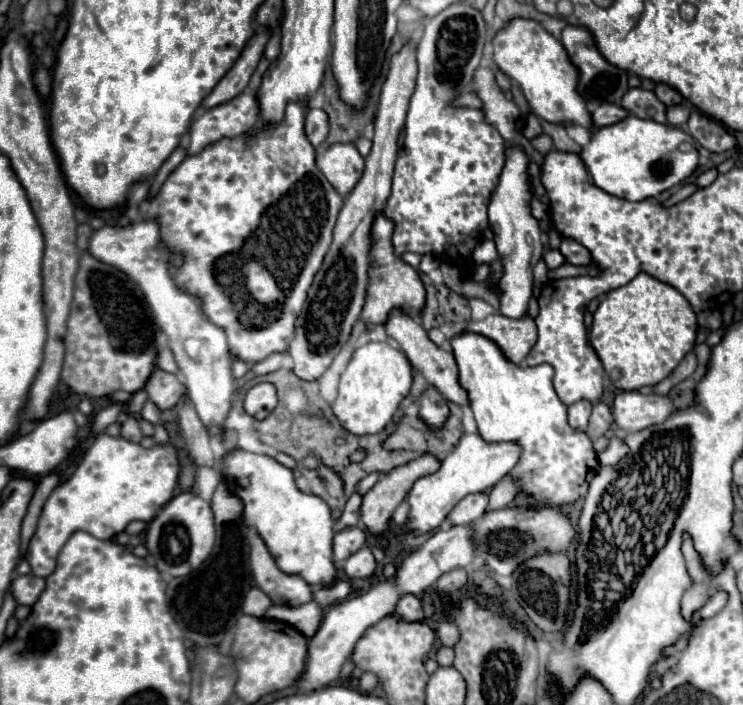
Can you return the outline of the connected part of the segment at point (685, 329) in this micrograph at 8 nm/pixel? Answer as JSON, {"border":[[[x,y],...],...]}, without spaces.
{"border":[[[641,272],[629,284],[605,294],[603,302],[593,314],[589,330],[589,346],[597,352],[609,380],[617,390],[639,390],[641,386],[655,386],[665,380],[681,362],[681,358],[693,348],[697,332],[697,316],[689,302],[669,284]]]}

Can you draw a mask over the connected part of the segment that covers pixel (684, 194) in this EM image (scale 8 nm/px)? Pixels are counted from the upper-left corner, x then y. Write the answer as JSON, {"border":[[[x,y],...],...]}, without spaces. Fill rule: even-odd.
{"border":[[[685,184],[685,186],[675,188],[675,192],[673,192],[673,195],[668,200],[663,202],[663,206],[669,208],[691,196],[695,190],[697,190],[697,188],[695,188],[693,184]]]}

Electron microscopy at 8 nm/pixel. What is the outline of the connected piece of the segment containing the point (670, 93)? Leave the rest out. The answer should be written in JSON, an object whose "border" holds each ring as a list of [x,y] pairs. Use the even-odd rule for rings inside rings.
{"border":[[[657,84],[655,94],[659,96],[659,100],[661,100],[665,106],[675,106],[675,104],[681,104],[681,102],[683,102],[683,96],[679,96],[679,92],[675,92],[673,88],[669,88],[669,86],[665,86],[665,84]]]}

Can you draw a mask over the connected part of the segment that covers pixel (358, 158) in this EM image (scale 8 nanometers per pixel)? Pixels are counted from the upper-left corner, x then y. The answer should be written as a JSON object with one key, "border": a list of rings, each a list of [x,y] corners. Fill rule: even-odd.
{"border":[[[353,144],[329,146],[325,152],[317,154],[317,164],[341,196],[347,196],[355,188],[365,168],[365,160]]]}

